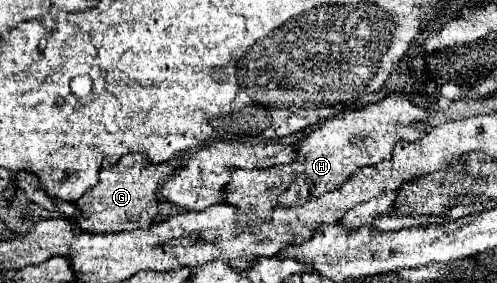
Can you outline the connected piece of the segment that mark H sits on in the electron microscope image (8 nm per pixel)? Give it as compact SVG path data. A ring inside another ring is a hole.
M395 93L361 109L345 109L339 117L325 121L317 131L309 133L301 141L301 153L297 153L289 165L233 173L225 191L227 203L241 209L241 213L261 213L261 217L269 217L269 209L275 209L277 205L301 205L307 203L309 197L325 195L337 185L343 185L357 169L389 159L397 141L417 141L423 137L425 133L415 131L411 123L425 121L427 125L429 113L425 107L435 105L435 99L427 101L419 93ZM355 135L361 137L357 145L351 143Z

